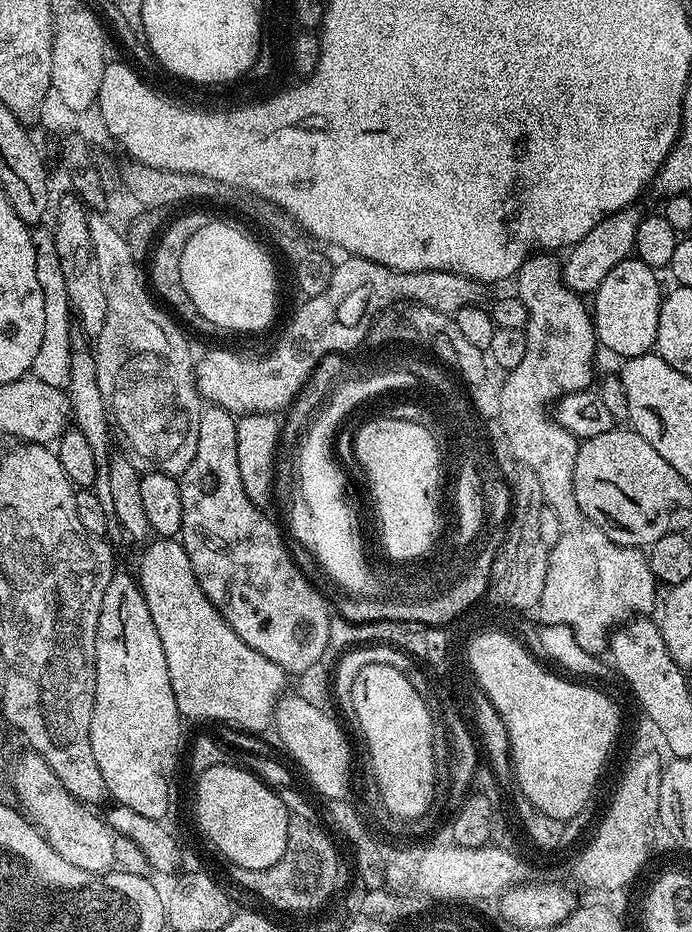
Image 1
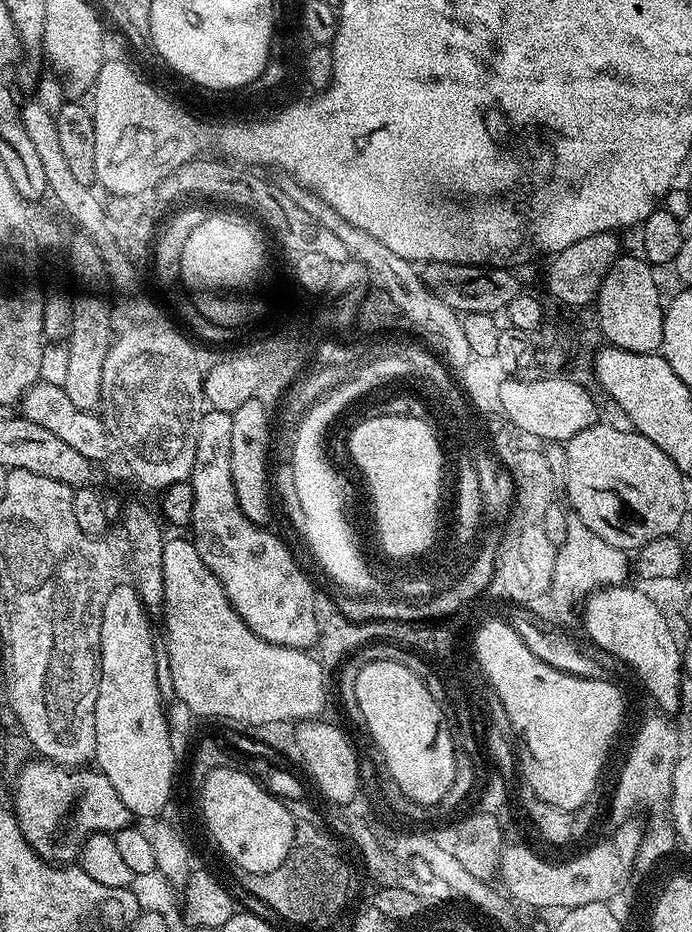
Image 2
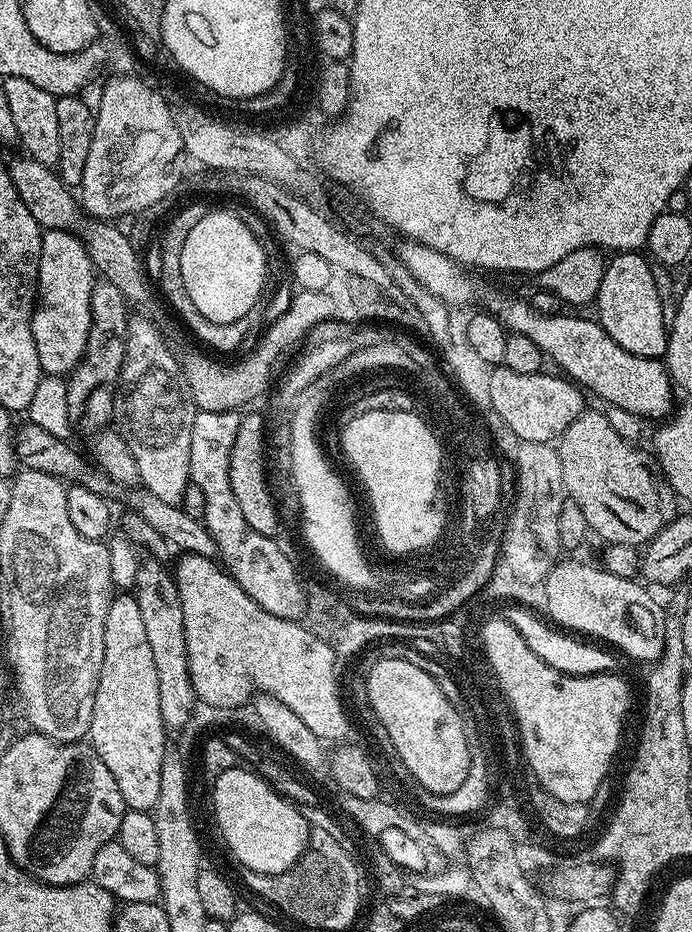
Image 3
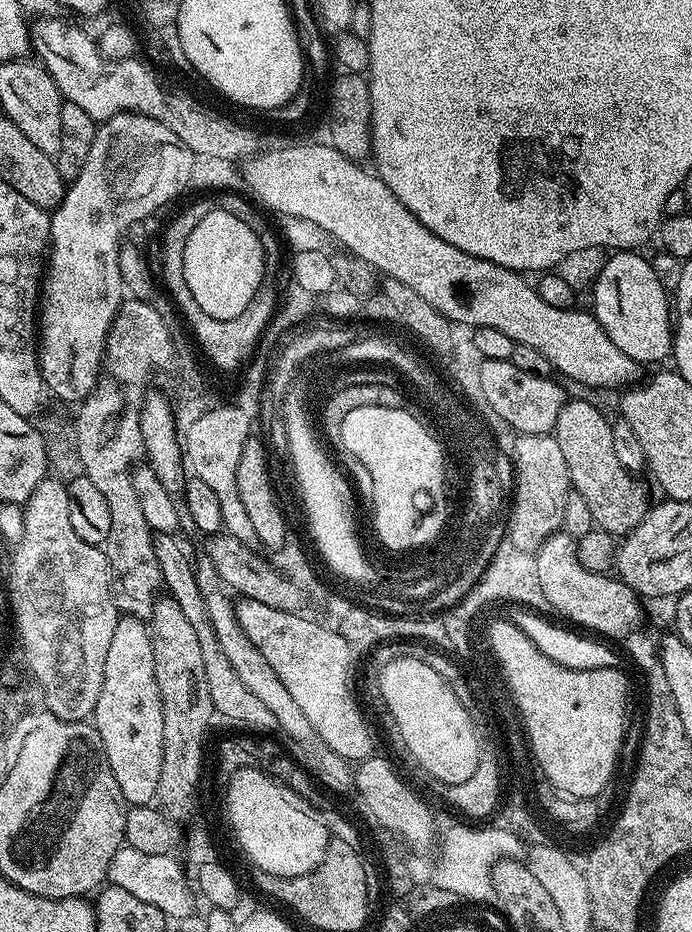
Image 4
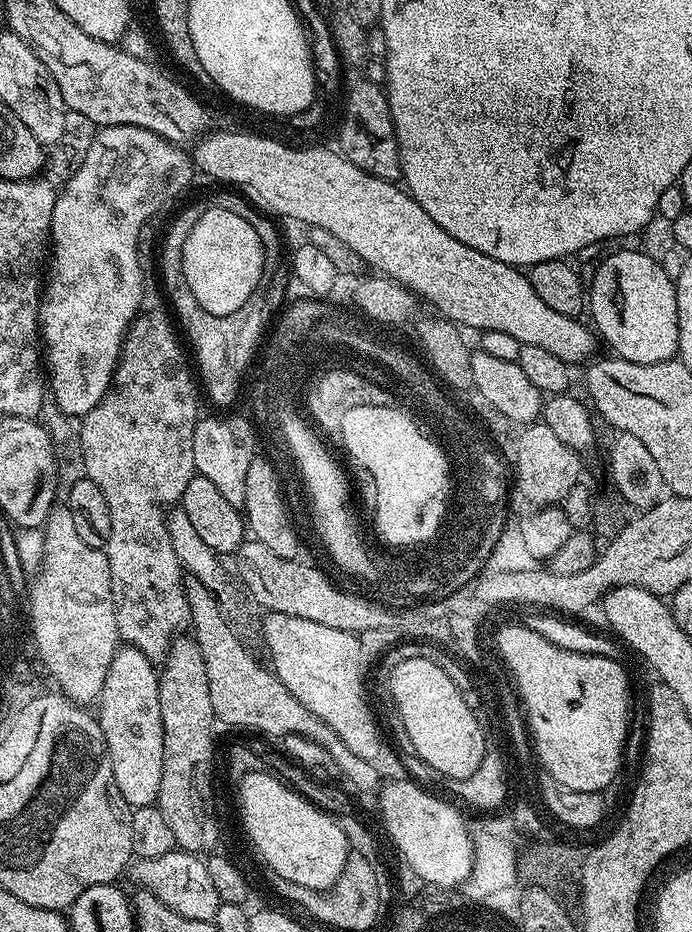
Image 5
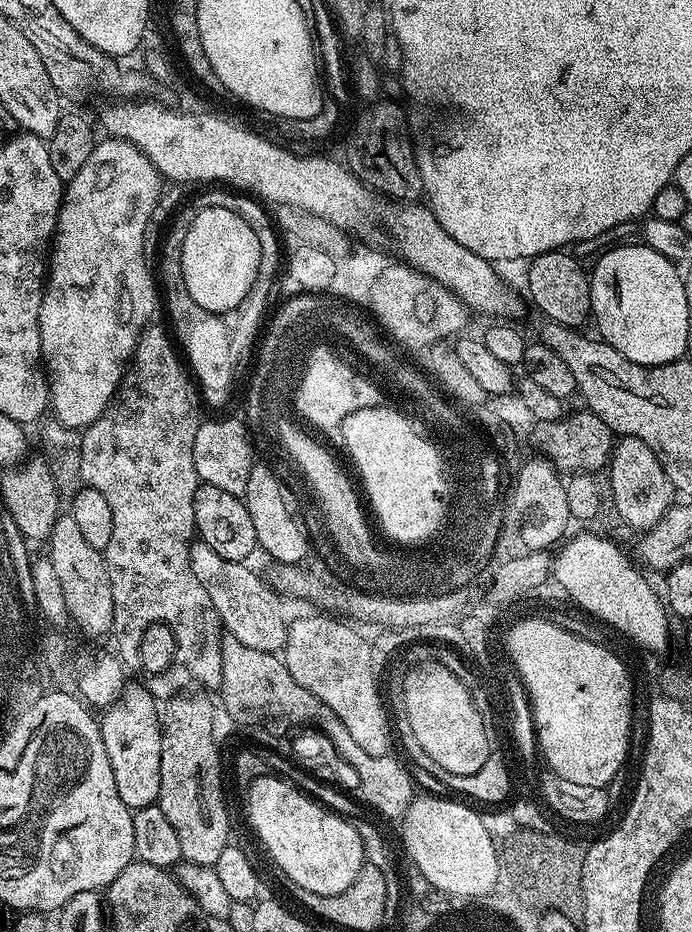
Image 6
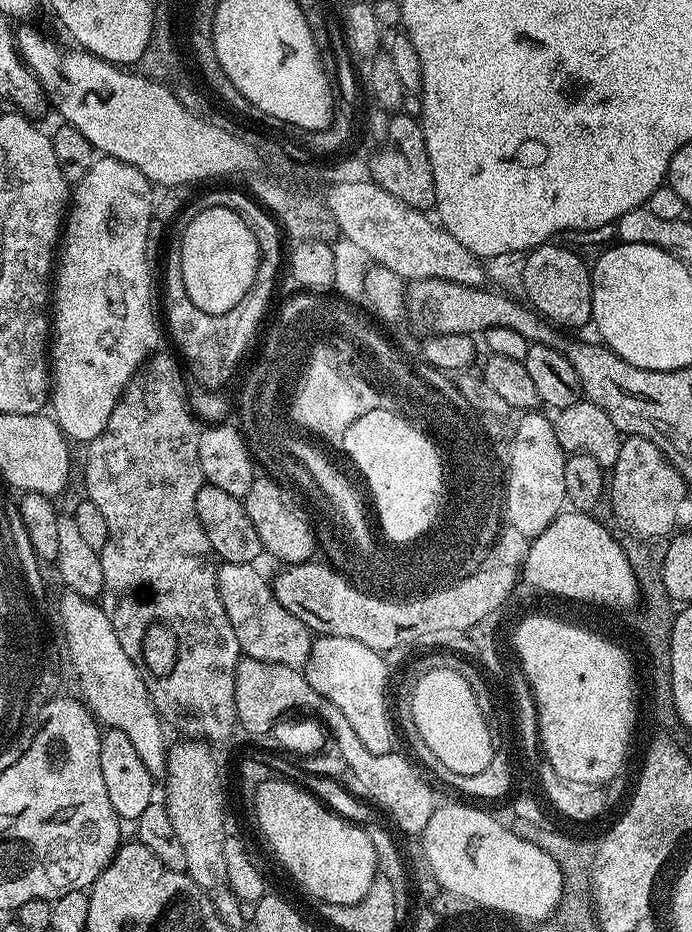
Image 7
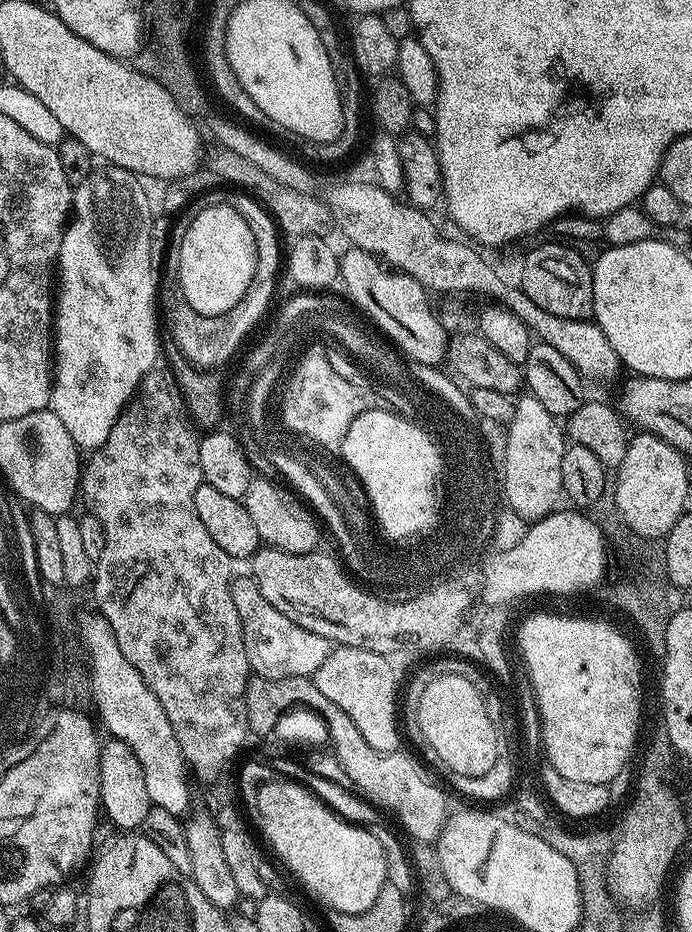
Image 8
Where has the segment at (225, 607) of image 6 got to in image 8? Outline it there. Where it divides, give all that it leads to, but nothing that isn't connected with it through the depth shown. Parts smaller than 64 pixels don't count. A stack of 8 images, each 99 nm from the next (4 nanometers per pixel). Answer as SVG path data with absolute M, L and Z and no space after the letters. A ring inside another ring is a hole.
M237 579L232 585L232 593L234 606L238 609L238 618L242 618L242 634L246 642L249 669L262 680L315 677L318 666L326 662L334 644L323 636L296 625L281 611L274 610L274 606L270 606L270 602L262 598L255 580Z

